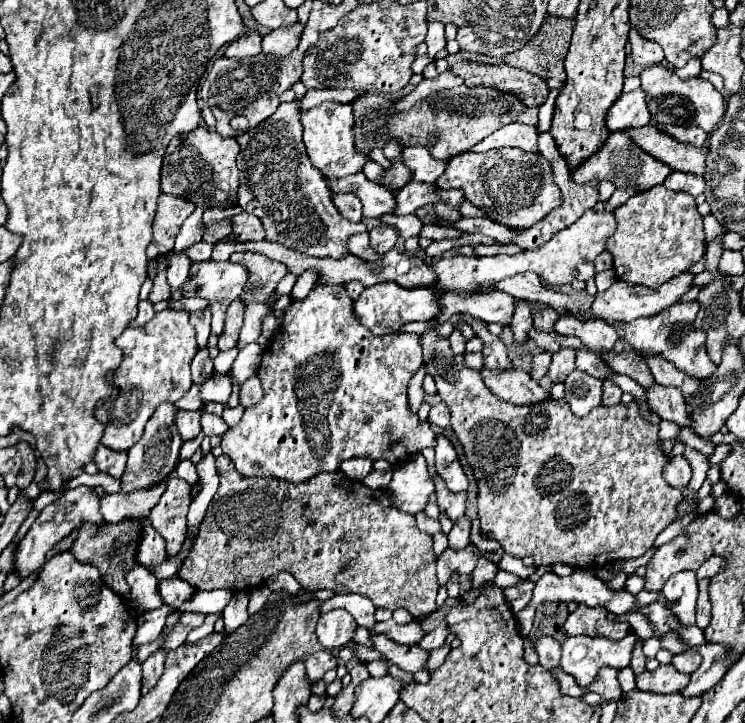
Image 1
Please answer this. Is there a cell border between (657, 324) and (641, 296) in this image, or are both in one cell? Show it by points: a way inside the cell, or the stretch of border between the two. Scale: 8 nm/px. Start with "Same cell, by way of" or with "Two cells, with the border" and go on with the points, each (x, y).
Two cells, with the border (625, 323), (635, 321), (640, 317), (656, 315), (656, 313), (660, 313), (660, 311), (664, 311), (664, 309), (679, 302)

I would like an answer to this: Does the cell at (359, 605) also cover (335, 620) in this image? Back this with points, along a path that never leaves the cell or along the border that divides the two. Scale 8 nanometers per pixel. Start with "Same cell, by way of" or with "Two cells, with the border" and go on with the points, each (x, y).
Two cells, with the border (321, 614), (333, 611), (334, 609), (345, 609), (352, 615), (359, 626)

